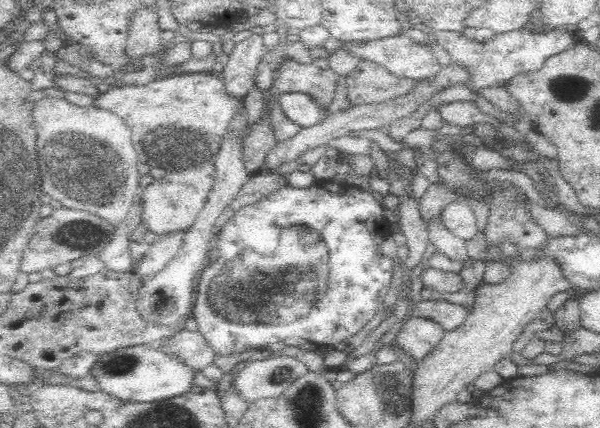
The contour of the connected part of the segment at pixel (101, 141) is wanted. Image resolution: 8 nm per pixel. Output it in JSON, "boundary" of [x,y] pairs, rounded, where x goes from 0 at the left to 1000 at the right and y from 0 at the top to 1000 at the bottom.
{"boundary":[[[75,222],[70,231],[57,236],[48,248],[48,266],[52,266],[53,297],[58,313],[58,346],[62,346],[62,381],[68,390],[68,414],[72,414],[72,451],[80,451],[87,465],[98,470],[103,481],[120,491],[138,491],[157,498],[172,512],[180,512],[185,521],[198,523],[200,516],[212,502],[212,493],[222,474],[223,456],[232,437],[232,416],[237,411],[228,400],[230,360],[218,336],[218,311],[205,290],[205,283],[195,269],[165,257],[155,248],[122,245],[112,238],[108,229],[88,229]]]}

